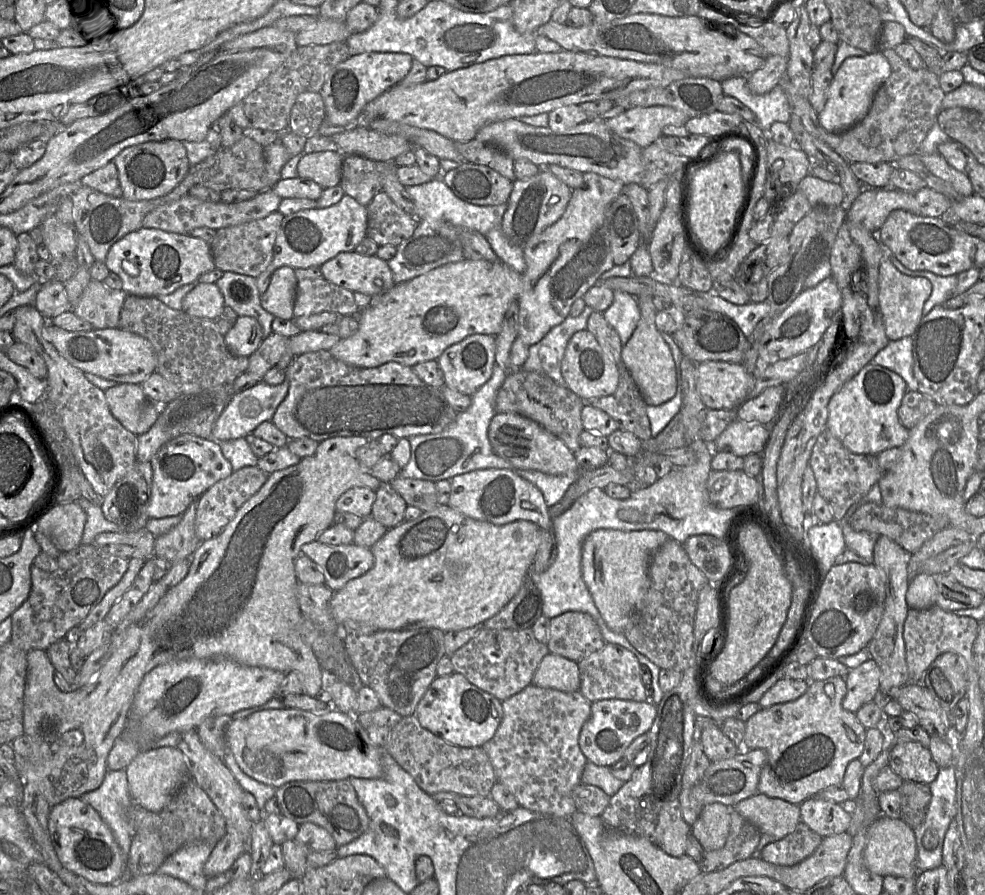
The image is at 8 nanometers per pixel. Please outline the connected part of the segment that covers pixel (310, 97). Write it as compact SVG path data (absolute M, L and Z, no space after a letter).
M303 92L299 94L292 107L288 131L304 137L319 134L326 119L324 100L320 93Z

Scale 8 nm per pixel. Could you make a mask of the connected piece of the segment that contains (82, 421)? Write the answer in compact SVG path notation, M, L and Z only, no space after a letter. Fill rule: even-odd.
M21 306L16 308L16 323L10 333L15 341L26 344L44 359L48 369L46 398L61 417L77 464L93 490L104 498L137 461L137 435L127 430L112 415L105 393L90 383L82 370L71 365L43 338L42 331L47 323L48 320L35 306Z

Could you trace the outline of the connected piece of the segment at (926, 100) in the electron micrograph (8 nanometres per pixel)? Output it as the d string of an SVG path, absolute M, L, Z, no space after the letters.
M894 49L881 50L891 66L891 74L876 91L867 115L857 124L842 133L827 133L825 143L850 163L895 163L899 158L916 154L921 143L926 138L940 112L944 98L938 80L938 71L927 67L913 69L909 67Z

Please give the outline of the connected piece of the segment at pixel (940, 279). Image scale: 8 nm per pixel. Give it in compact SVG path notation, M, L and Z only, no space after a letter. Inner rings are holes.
M892 254L889 258L901 273L912 277L923 277L930 281L932 290L923 306L922 316L927 315L935 306L943 305L949 298L954 296L954 290L957 285L957 275L939 276L927 270L913 271L905 267Z

